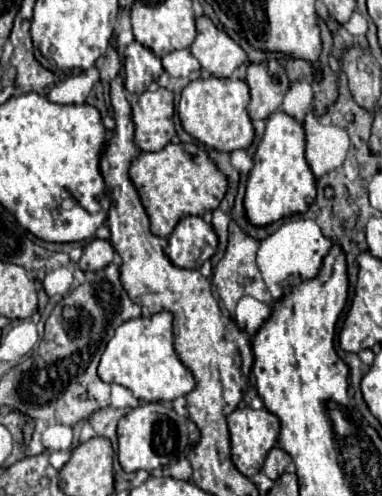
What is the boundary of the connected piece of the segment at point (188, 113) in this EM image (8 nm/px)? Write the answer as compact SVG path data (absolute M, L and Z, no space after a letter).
M230 77L196 79L190 81L190 85L184 87L182 91L178 103L178 115L184 131L190 133L194 139L202 141L212 149L230 153L234 149L246 149L254 141L254 125L248 115L248 101L250 101L250 89L246 81Z

